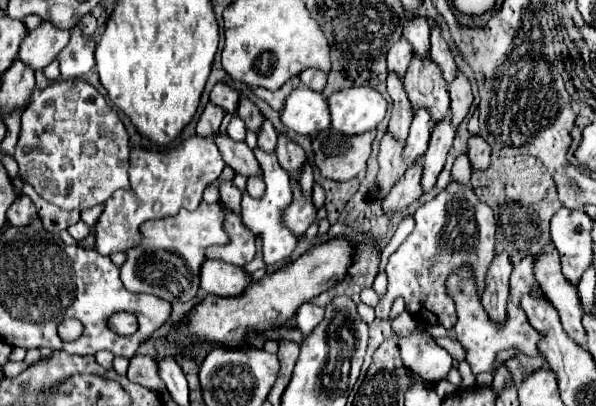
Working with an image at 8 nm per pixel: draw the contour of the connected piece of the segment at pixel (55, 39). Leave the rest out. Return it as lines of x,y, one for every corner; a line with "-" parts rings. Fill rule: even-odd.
42,21
34,31
24,37
18,57
32,69
44,69
66,47
68,35
70,31
58,29
52,23

